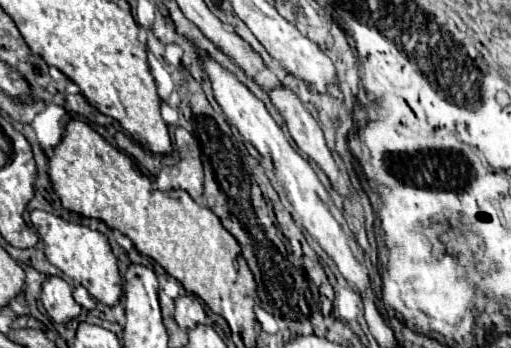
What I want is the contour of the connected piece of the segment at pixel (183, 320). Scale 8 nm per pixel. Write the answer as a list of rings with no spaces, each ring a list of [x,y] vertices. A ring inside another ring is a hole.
[[[187,294],[175,300],[175,322],[183,330],[191,330],[197,324],[203,324],[205,320],[207,320],[207,314],[205,314],[203,302],[197,296]]]

